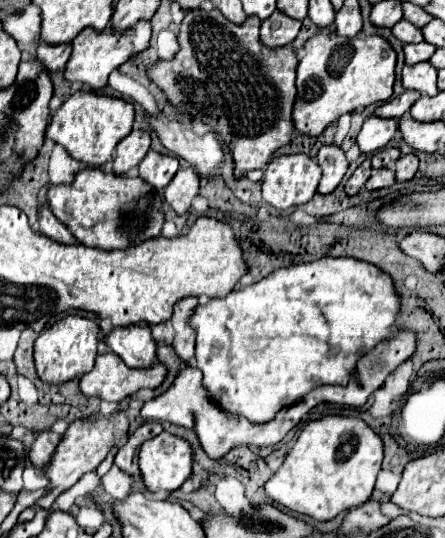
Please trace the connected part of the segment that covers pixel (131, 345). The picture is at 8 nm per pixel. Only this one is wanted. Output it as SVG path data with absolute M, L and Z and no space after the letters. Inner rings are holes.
M132 324L124 328L112 328L106 334L106 344L126 362L126 366L150 368L156 362L158 342L152 338L150 326Z

